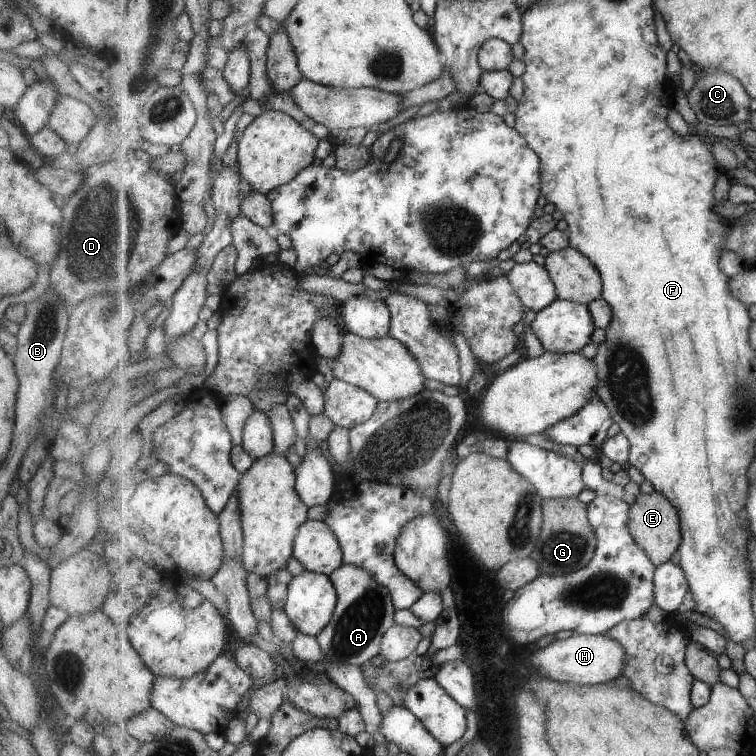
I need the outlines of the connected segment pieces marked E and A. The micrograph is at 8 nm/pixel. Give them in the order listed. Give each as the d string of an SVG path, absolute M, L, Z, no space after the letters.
M656 489L650 494L639 494L629 510L630 529L641 548L648 552L649 558L661 566L668 563L675 552L679 552L684 534L680 516L675 505L663 492Z
M344 562L330 577L338 592L338 603L331 622L315 636L321 654L331 664L369 664L381 652L383 635L396 623L397 608L390 590L366 568L353 563Z

